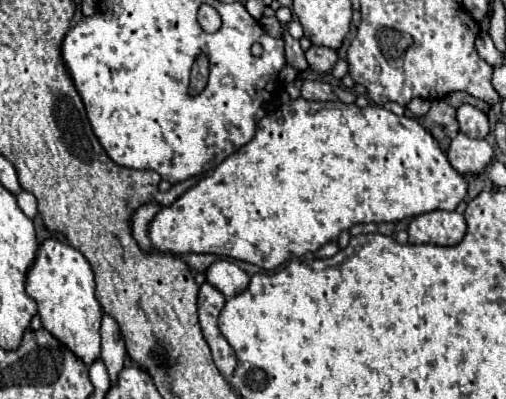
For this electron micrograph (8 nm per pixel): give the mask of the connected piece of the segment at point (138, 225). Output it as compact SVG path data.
M147 203L147 205L143 205L143 207L137 209L135 219L133 219L133 237L137 239L137 243L141 245L143 251L151 251L151 249L153 249L147 231L149 231L151 219L153 219L153 217L157 215L157 211L159 211L157 207L159 207L157 203Z

